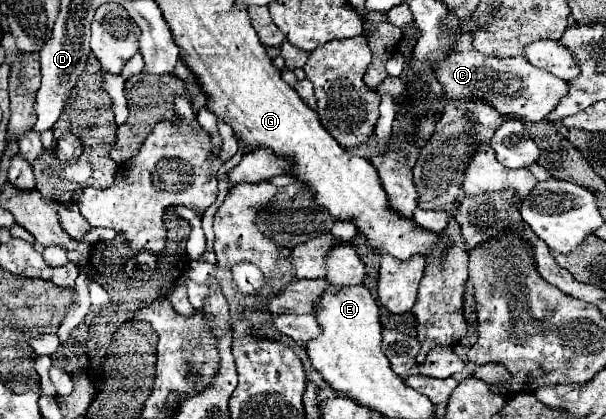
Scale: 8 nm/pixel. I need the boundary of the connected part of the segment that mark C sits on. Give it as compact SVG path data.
M460 34L454 46L450 48L450 54L432 68L436 80L442 84L446 102L452 100L490 102L490 106L494 106L494 110L500 112L502 116L518 118L522 122L544 120L568 90L568 84L564 80L556 78L554 74L548 74L546 70L532 66L522 56L494 58L476 52L470 34Z

